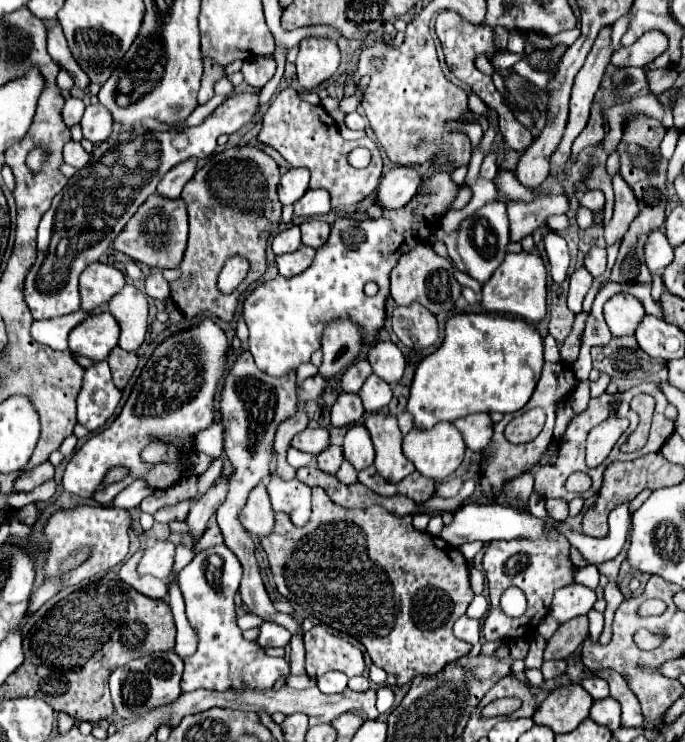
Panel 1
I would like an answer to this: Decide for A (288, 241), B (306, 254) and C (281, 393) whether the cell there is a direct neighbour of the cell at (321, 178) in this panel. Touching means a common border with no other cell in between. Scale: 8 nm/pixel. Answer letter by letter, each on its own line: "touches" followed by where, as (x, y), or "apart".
A: apart
B: apart
C: apart

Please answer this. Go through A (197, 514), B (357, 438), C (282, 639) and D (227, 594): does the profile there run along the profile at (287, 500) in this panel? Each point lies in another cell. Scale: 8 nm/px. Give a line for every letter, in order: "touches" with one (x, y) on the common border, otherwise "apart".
A: apart
B: apart
C: apart
D: apart

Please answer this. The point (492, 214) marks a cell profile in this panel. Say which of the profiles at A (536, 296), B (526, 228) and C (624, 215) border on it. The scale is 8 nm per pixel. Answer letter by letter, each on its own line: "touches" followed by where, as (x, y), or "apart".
A: touches (496, 269)
B: touches (509, 229)
C: apart

